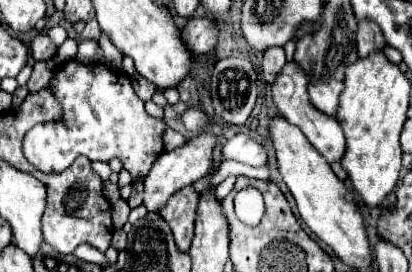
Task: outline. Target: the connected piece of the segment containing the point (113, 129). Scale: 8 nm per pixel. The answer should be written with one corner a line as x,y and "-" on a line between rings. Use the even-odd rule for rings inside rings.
75,59
61,65
53,79
51,79
51,93
61,103
61,119
39,123
35,125
23,141
23,153
29,163
33,163
43,173
61,173
65,171
79,155
85,155
91,161
103,161
109,163
111,159
119,159
123,167
131,173
131,177
139,177
139,173
145,177
155,163
155,159
163,153
163,141
161,135
165,131
165,123
151,117
145,111
145,103
137,97
131,79
117,75
113,69
109,69
103,63
91,63
83,65

